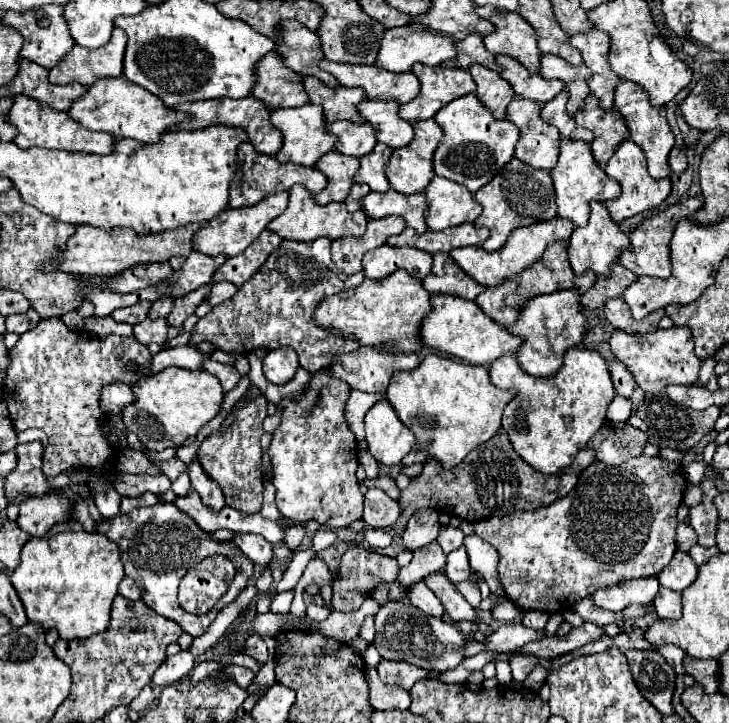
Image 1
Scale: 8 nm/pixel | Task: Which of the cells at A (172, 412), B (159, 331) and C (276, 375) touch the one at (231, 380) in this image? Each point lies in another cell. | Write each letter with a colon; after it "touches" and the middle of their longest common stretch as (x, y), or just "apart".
A: touches (216, 377)
B: apart
C: apart

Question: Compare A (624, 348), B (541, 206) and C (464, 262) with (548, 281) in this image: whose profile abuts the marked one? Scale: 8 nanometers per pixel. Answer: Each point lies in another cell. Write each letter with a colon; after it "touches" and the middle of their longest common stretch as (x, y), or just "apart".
A: apart
B: apart
C: touches (541, 255)

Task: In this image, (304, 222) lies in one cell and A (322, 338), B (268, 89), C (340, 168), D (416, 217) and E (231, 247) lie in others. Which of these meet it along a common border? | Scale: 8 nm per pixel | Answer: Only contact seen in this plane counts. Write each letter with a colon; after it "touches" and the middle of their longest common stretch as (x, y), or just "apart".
A: touches (307, 241)
B: apart
C: touches (324, 204)
D: touches (365, 213)
E: touches (282, 212)

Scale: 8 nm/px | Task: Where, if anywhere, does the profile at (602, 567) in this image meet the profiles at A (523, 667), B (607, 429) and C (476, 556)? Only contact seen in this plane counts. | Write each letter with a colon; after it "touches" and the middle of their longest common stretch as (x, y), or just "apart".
A: apart
B: touches (620, 462)
C: touches (496, 562)

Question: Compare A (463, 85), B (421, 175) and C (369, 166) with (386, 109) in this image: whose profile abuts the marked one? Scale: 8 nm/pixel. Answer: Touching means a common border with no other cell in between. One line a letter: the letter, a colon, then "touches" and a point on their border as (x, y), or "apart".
A: touches (401, 116)
B: touches (409, 141)
C: touches (385, 144)

